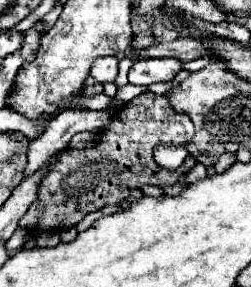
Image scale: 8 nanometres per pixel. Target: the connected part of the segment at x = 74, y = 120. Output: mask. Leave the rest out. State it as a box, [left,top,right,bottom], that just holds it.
[26,109,113,176]

